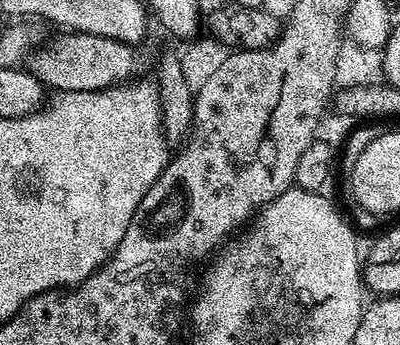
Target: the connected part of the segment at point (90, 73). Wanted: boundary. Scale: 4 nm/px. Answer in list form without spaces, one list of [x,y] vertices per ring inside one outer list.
[[[65,31],[62,35],[57,40],[49,39],[48,48],[33,51],[26,60],[27,71],[37,76],[47,89],[57,93],[93,92],[129,83],[143,73],[140,71],[144,68],[144,56],[137,45],[98,34]]]

